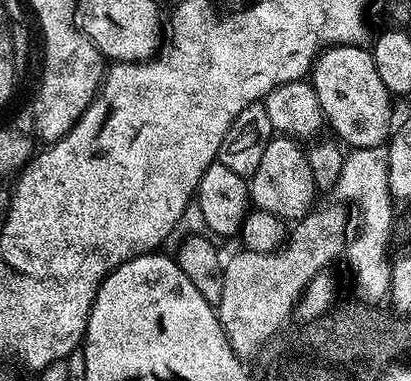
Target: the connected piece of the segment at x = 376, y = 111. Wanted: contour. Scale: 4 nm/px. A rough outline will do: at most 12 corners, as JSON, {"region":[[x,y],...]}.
{"region":[[365,46],[314,60],[325,122],[351,148],[392,134],[392,96]]}

